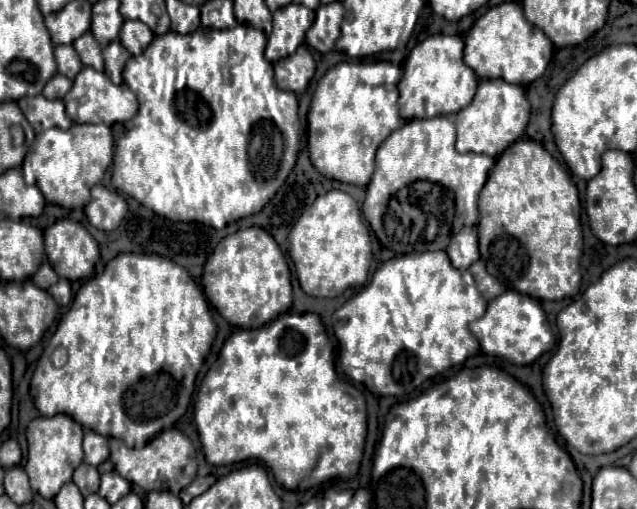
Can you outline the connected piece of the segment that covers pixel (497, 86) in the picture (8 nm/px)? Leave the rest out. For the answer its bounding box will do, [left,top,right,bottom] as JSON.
[455,81,531,157]

